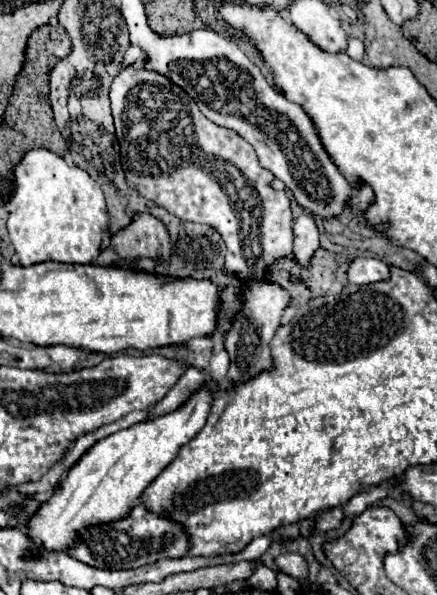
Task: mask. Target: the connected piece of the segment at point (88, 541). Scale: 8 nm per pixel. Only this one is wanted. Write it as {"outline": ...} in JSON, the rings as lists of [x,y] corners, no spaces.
{"outline":[[[142,503],[136,505],[124,519],[86,529],[82,533],[80,545],[70,549],[70,555],[74,559],[98,569],[136,569],[140,565],[150,565],[160,559],[180,559],[188,553],[190,537],[184,525],[144,509]]]}

